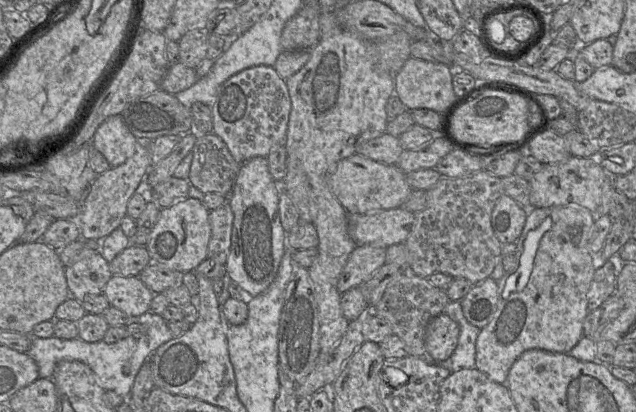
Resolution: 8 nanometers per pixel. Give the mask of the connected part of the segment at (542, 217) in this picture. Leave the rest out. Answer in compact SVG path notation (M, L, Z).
M580 206L528 209L525 226L516 242L520 253L518 269L514 272L517 276L505 272L504 276L510 276L497 309L476 339L475 368L495 383L505 384L511 366L523 352L541 349L567 354L583 336L583 322L588 314L587 294L598 266L596 256L589 250L594 222L591 211Z

